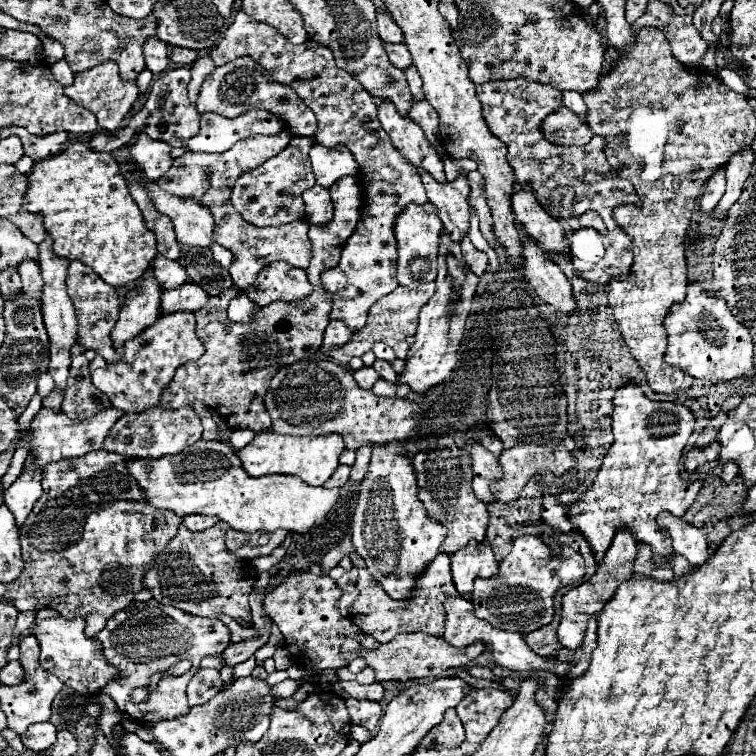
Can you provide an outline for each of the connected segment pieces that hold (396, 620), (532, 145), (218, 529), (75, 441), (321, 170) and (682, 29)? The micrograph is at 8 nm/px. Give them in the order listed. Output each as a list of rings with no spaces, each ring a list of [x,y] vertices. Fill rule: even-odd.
[[[439,553],[425,567],[425,573],[417,577],[415,589],[413,589],[409,599],[401,599],[401,601],[391,599],[381,589],[381,585],[375,583],[373,587],[367,587],[365,591],[359,593],[359,597],[351,605],[351,617],[361,627],[361,631],[371,633],[379,643],[387,643],[399,633],[415,633],[415,631],[423,631],[427,635],[441,637],[441,629],[443,629],[443,621],[445,621],[443,603],[445,603],[447,597],[459,597],[459,593],[457,593],[457,589],[453,585],[453,579],[451,579],[449,555]]]
[[[523,75],[507,81],[489,81],[477,89],[489,129],[509,149],[507,159],[515,171],[517,183],[531,183],[545,211],[553,213],[557,221],[561,221],[561,217],[577,217],[587,209],[595,209],[609,227],[615,205],[621,205],[621,201],[637,201],[637,197],[633,197],[633,189],[629,189],[629,183],[617,181],[617,177],[613,177],[613,167],[607,163],[603,153],[605,137],[595,135],[595,141],[589,141],[583,147],[563,147],[545,141],[541,123],[549,113],[555,113],[563,107],[563,93],[559,89],[539,81],[529,81]]]
[[[223,521],[213,525],[213,529],[197,533],[181,525],[179,533],[159,553],[149,571],[161,571],[159,587],[155,587],[155,591],[157,595],[163,595],[165,603],[177,605],[177,609],[185,613],[207,619],[219,619],[221,615],[229,615],[233,619],[243,619],[245,623],[251,623],[251,609],[247,597],[253,589],[253,577],[257,577],[255,567],[249,561],[229,557],[225,549],[227,529],[229,525],[225,525]],[[171,571],[175,571],[175,579],[171,579]]]
[[[41,407],[39,413],[31,419],[31,425],[25,433],[25,441],[29,441],[29,455],[35,457],[35,465],[39,469],[43,469],[47,463],[51,461],[59,461],[59,459],[71,459],[71,457],[81,457],[89,451],[101,449],[103,447],[103,439],[107,437],[109,429],[113,427],[113,423],[117,421],[117,417],[121,417],[123,413],[115,407],[105,409],[101,413],[97,413],[95,417],[87,419],[87,421],[73,421],[69,417],[65,417],[63,413],[55,415],[51,409]]]
[[[315,143],[311,147],[311,165],[313,165],[317,185],[327,187],[327,189],[339,177],[347,177],[347,175],[363,181],[361,169],[357,167],[357,161],[353,159],[353,153],[345,145],[323,147],[323,145]]]
[[[649,1],[645,15],[641,15],[633,29],[641,27],[655,27],[663,31],[667,41],[671,43],[673,55],[683,65],[699,65],[709,49],[709,43],[703,41],[703,37],[697,33],[697,29],[691,23],[691,17],[675,15],[669,5],[663,1]]]

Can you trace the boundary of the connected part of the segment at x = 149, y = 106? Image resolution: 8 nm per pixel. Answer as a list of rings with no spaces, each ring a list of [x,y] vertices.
[[[177,67],[171,71],[165,71],[151,87],[149,91],[149,99],[143,105],[141,111],[137,111],[131,121],[127,123],[127,127],[117,129],[115,137],[113,133],[99,133],[89,141],[89,147],[97,149],[97,151],[113,151],[125,143],[131,141],[133,133],[137,133],[137,129],[145,129],[145,133],[149,133],[149,137],[161,139],[161,141],[169,141],[169,145],[173,147],[185,147],[187,139],[193,137],[193,133],[197,133],[199,129],[199,111],[189,103],[187,99],[187,85],[191,79],[191,71],[185,67]]]

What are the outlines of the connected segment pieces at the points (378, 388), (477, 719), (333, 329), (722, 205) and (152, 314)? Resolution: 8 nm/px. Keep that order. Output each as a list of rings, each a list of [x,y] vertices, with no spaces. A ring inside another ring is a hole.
[[[379,379],[373,389],[371,389],[375,395],[395,395],[395,383],[391,381],[385,381],[385,379]]]
[[[485,687],[471,689],[457,705],[457,715],[465,727],[465,741],[461,749],[465,755],[479,751],[491,729],[499,723],[503,711],[513,703],[509,691]]]
[[[331,321],[325,329],[325,339],[323,339],[323,345],[321,345],[321,353],[323,355],[329,355],[335,347],[343,347],[349,339],[351,339],[351,331],[347,325],[341,325],[341,321]]]
[[[745,145],[745,149],[737,151],[731,157],[731,161],[727,165],[727,191],[725,191],[723,199],[717,203],[717,207],[715,207],[715,213],[713,213],[715,217],[725,217],[729,207],[741,197],[743,183],[751,173],[753,161],[755,161],[755,153],[753,153],[751,145]]]
[[[143,279],[139,287],[131,289],[125,295],[119,321],[111,335],[111,339],[115,341],[113,347],[117,351],[121,351],[125,341],[133,339],[137,333],[153,325],[153,321],[161,313],[161,305],[159,305],[161,295],[163,295],[163,289],[157,283],[157,279]]]

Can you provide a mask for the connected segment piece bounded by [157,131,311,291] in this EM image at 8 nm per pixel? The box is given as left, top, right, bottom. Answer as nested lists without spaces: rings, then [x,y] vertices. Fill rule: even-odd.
[[[281,131],[271,137],[257,135],[257,137],[241,139],[229,151],[223,151],[223,153],[187,151],[179,159],[175,159],[173,167],[169,169],[169,177],[161,177],[157,181],[157,185],[161,189],[165,189],[167,193],[201,201],[205,207],[211,209],[211,213],[215,217],[214,242],[219,243],[221,247],[227,247],[233,253],[235,259],[233,259],[233,265],[229,267],[229,273],[231,273],[233,283],[241,291],[245,291],[249,285],[253,285],[259,271],[273,261],[285,261],[285,263],[289,263],[293,267],[301,267],[301,269],[307,269],[311,263],[311,241],[307,237],[307,229],[309,229],[307,221],[293,221],[283,227],[255,227],[255,225],[249,225],[237,213],[237,209],[229,203],[229,195],[231,195],[235,179],[241,173],[245,173],[245,169],[253,169],[253,167],[261,165],[263,161],[267,161],[269,157],[275,157],[277,153],[281,153],[287,147],[289,139],[291,139],[291,133]]]

